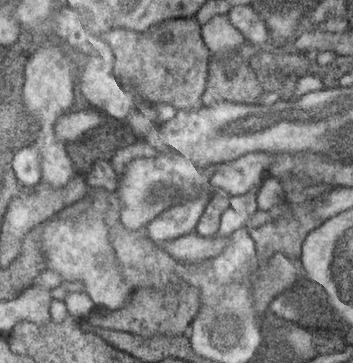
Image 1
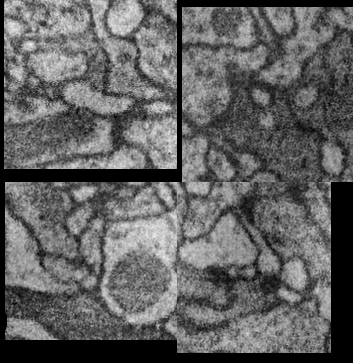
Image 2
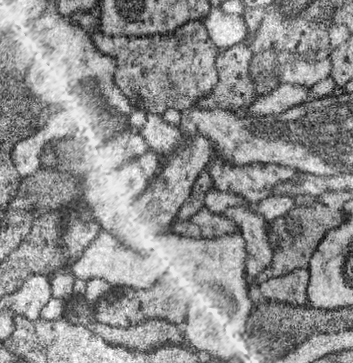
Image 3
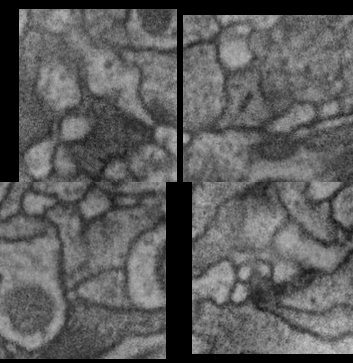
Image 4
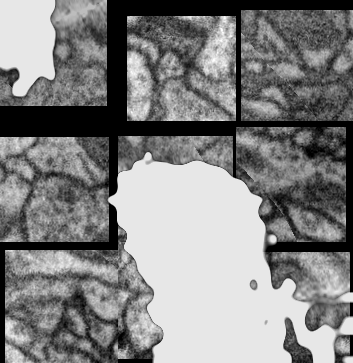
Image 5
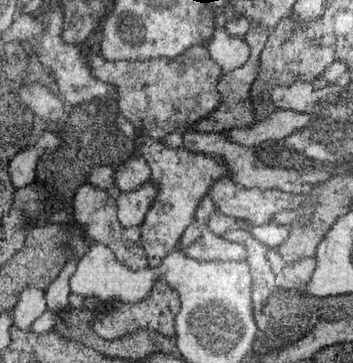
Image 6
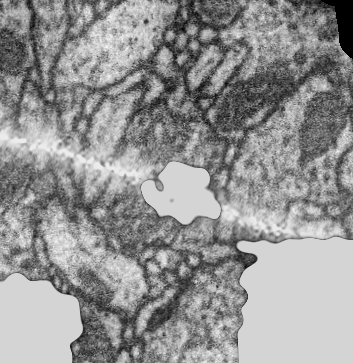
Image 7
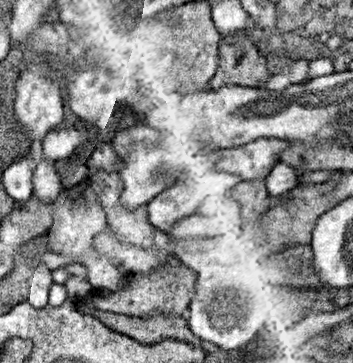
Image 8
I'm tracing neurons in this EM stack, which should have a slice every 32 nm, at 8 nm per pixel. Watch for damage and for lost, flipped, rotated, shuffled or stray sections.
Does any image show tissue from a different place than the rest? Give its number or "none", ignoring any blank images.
7

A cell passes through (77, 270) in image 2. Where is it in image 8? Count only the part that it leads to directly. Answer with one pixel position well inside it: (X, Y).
(293, 266)

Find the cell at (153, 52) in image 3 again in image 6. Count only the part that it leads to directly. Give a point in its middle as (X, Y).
(160, 97)

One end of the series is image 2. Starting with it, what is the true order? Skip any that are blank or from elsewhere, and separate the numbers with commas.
2, 6, 3, 4, 8, 1, 5

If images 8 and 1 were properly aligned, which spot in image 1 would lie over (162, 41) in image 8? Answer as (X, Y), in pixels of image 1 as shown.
(155, 56)

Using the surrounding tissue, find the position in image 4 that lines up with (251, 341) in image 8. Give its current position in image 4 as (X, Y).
(53, 344)

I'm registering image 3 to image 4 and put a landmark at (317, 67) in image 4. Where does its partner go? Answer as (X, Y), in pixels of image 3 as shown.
(306, 47)

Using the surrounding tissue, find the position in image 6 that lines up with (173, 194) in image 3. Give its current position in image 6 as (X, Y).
(176, 219)

